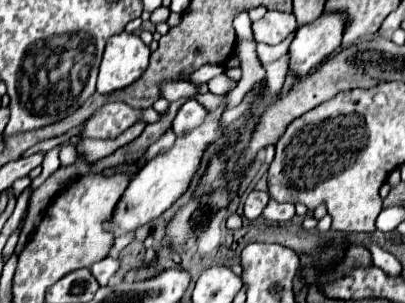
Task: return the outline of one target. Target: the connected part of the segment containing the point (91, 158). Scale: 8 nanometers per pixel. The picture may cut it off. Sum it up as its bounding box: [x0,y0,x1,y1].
[76,121,146,163]

